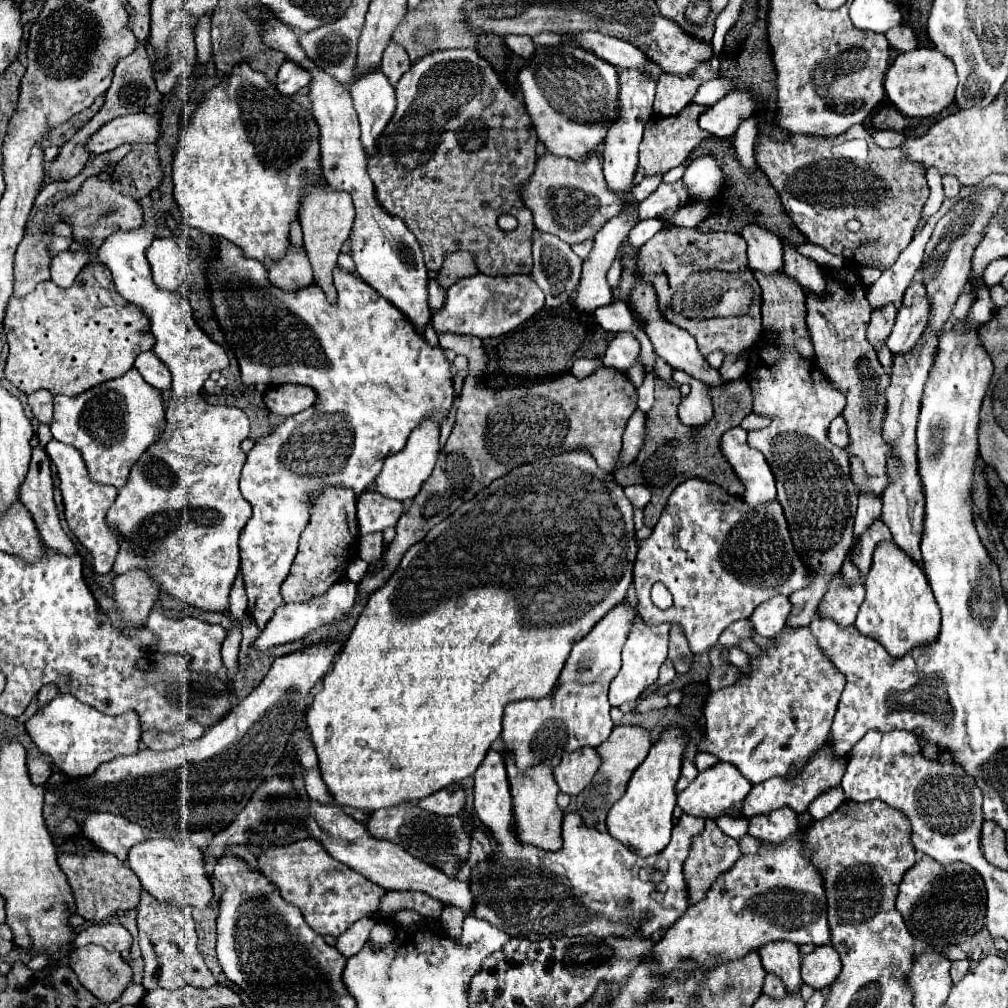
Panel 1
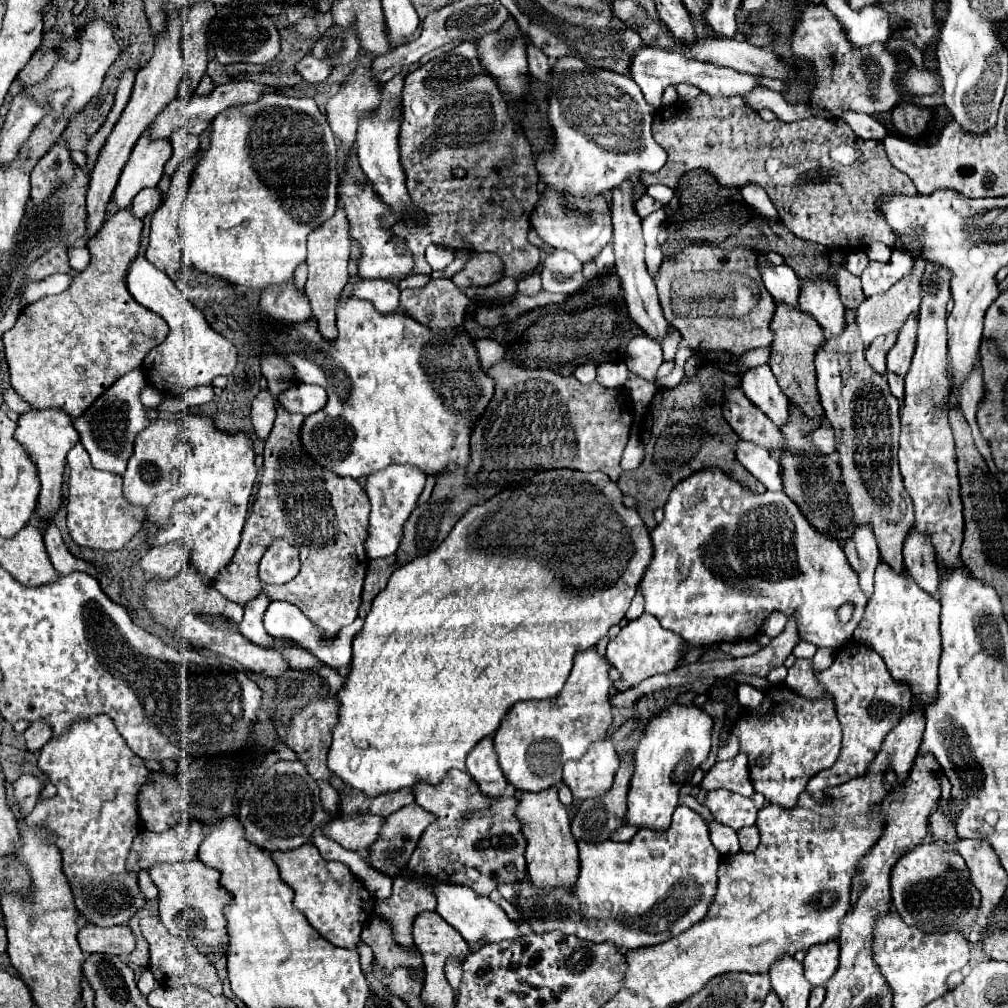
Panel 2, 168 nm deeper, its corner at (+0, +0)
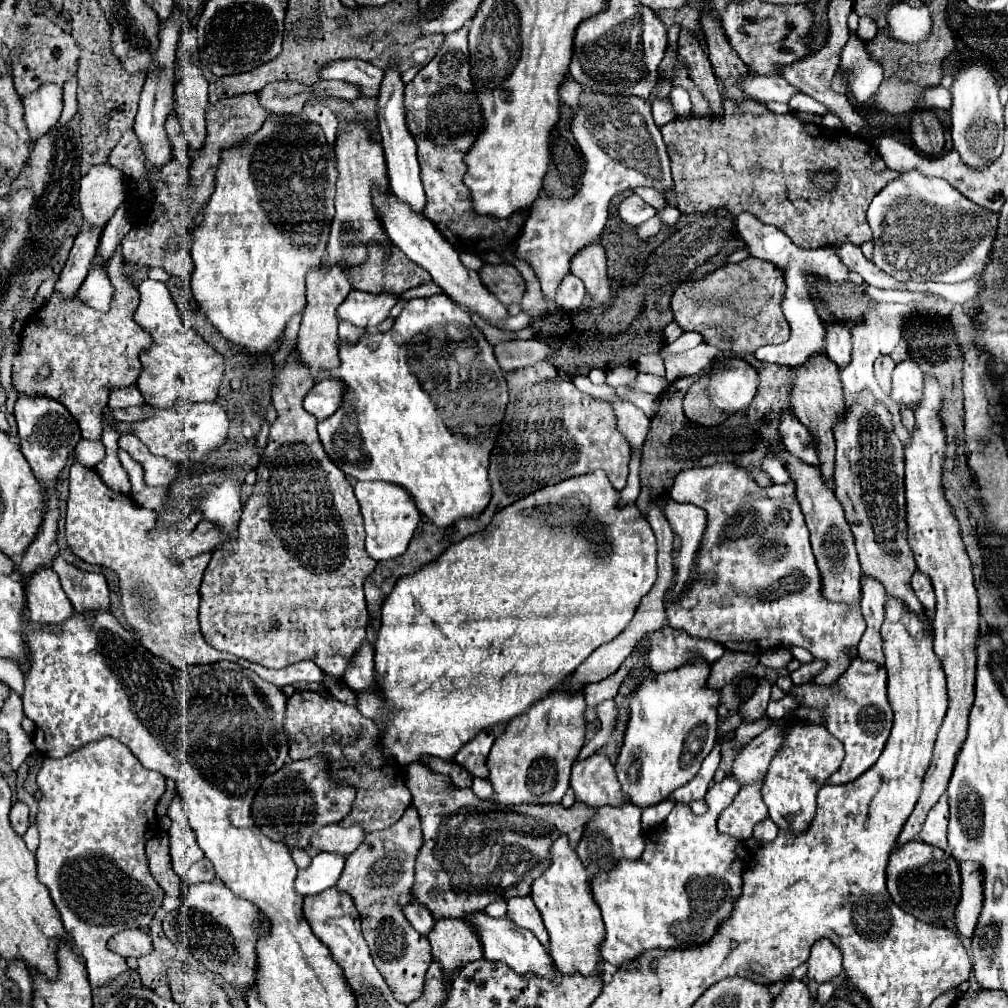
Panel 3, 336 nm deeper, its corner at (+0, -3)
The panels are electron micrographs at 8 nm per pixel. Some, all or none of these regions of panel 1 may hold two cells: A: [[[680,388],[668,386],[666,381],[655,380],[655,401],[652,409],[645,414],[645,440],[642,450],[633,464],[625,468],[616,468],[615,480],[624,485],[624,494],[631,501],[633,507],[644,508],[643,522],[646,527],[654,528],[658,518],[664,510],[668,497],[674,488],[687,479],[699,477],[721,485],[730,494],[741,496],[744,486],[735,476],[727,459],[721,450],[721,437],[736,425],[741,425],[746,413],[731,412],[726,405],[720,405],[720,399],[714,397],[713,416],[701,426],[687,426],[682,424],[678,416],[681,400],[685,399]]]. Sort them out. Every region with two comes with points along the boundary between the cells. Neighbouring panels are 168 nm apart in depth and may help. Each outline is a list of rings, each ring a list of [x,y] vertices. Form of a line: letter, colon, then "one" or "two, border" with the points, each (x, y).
A: two, border (624, 485), (642, 484), (646, 487), (650, 492), (650, 497), (648, 502), (642, 507)

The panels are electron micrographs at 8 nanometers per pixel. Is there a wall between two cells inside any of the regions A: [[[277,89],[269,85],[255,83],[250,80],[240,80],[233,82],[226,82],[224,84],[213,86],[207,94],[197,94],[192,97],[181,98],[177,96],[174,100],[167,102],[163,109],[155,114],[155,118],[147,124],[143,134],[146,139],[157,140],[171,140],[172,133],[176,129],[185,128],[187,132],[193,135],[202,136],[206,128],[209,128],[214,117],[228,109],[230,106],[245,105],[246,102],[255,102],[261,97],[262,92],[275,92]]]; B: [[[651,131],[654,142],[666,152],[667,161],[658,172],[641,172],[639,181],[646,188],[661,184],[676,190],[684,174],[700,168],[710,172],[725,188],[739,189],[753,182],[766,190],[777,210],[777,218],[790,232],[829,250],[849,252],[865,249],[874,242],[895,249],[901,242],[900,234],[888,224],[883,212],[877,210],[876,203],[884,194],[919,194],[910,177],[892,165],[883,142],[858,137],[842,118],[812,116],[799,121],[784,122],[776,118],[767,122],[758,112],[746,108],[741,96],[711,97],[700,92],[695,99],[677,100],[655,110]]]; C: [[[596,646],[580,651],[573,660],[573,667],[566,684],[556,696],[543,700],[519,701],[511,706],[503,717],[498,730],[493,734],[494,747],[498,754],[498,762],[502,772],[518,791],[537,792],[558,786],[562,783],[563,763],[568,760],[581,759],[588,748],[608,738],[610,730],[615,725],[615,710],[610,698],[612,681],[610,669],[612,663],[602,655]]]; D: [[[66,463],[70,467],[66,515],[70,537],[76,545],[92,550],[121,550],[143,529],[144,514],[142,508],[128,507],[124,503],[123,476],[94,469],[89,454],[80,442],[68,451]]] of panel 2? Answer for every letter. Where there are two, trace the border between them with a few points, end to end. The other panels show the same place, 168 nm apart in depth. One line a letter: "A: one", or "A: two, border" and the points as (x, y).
A: one
B: one
C: one
D: one

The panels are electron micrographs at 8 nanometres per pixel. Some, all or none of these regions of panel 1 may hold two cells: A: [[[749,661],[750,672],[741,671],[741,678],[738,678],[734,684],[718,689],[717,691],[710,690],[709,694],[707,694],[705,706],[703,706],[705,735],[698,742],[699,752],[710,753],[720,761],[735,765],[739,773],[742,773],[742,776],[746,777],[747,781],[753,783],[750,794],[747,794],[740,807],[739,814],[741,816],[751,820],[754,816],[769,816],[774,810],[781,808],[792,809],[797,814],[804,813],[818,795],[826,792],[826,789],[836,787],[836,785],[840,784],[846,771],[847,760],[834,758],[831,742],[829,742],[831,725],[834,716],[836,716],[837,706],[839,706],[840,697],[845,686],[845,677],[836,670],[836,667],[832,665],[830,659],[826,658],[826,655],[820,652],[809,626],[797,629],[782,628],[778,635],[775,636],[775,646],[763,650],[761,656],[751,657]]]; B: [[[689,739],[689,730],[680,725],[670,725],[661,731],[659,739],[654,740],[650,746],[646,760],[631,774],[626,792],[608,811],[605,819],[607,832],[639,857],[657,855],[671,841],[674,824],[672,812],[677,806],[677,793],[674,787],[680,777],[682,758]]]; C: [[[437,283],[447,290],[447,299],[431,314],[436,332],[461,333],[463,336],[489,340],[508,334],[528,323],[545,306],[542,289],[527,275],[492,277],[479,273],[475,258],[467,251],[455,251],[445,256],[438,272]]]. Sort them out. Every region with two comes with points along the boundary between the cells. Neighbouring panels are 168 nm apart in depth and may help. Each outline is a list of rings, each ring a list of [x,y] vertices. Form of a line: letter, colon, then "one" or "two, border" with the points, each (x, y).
A: two, border (829, 742), (796, 775), (792, 777), (776, 776), (753, 785)
B: one
C: two, border (478, 273), (460, 278), (446, 289)

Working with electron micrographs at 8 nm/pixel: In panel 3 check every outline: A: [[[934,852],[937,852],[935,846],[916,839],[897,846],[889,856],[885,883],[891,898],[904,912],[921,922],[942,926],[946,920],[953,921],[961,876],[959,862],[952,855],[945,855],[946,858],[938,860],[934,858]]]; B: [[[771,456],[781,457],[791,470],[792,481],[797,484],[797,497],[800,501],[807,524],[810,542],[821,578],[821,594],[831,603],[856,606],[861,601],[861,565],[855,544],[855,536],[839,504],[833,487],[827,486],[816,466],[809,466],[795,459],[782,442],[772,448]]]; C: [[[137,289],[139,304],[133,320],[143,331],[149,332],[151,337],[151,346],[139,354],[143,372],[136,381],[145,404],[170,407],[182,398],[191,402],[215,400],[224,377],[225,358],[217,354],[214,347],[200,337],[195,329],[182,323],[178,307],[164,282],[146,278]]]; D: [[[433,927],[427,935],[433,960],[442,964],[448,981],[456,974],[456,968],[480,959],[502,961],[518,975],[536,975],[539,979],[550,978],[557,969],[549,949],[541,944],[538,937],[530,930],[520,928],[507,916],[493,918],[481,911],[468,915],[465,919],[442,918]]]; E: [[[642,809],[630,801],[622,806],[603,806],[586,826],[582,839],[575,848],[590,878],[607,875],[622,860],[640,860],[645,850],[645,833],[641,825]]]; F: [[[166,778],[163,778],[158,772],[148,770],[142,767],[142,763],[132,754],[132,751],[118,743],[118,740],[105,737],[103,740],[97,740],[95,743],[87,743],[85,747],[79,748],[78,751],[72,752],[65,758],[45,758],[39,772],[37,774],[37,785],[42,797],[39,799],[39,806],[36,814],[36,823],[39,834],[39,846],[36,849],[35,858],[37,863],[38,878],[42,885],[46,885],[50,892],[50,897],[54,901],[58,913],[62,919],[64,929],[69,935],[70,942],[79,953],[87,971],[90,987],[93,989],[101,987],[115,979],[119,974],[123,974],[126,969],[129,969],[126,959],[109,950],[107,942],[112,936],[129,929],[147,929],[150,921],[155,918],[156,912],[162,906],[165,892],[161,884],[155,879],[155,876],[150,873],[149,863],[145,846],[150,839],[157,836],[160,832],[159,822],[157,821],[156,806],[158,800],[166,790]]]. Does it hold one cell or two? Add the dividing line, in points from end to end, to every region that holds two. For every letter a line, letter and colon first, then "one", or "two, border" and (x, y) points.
A: one
B: one
C: one
D: two, border (464, 919), (467, 919), (476, 929), (484, 958)
E: one
F: one

